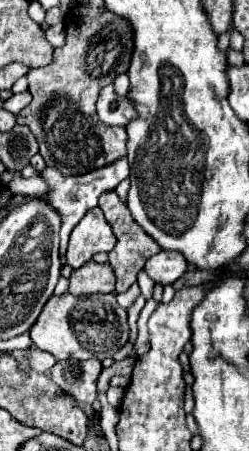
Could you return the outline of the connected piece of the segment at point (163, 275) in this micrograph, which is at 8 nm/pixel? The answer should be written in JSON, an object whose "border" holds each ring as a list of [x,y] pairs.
{"border":[[[160,251],[158,255],[152,255],[146,263],[146,271],[148,275],[162,285],[174,283],[176,279],[180,279],[184,275],[188,267],[188,261],[184,259],[182,253],[178,251]]]}

